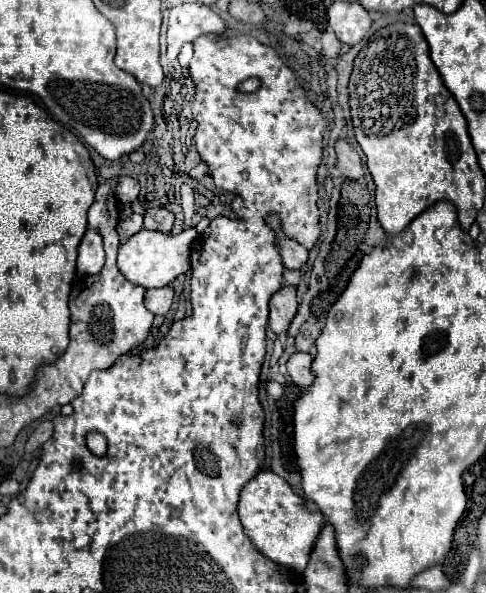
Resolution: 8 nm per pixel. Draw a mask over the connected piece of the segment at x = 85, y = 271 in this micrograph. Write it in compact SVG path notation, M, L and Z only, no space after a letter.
M87 229L81 245L79 245L79 257L77 257L77 273L79 275L97 275L103 269L105 263L105 251L101 243L101 235L97 231Z

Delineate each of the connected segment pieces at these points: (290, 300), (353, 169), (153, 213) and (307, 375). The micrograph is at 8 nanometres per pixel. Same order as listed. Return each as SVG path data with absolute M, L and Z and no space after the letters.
M287 285L281 287L269 303L269 327L273 333L283 335L287 333L293 317L297 313L297 297L295 297L295 287Z
M337 141L335 145L337 149L337 169L351 181L361 181L365 177L363 173L363 163L359 153L355 151L353 145L349 145L347 141Z
M163 207L159 209L147 209L145 211L145 229L155 229L163 233L171 233L171 227L175 223L175 215Z
M295 353L287 361L287 371L289 371L291 381L303 389L307 389L315 379L315 375L311 371L311 361L313 361L313 357L309 353Z

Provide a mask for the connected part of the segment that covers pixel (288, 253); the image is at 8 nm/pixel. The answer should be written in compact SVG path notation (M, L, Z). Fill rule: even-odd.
M287 237L279 239L279 251L281 251L283 263L287 269L301 269L309 259L307 249L303 249L299 243L295 243L293 239L287 239Z

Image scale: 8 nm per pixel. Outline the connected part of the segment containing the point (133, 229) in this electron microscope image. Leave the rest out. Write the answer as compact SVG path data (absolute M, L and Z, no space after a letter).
M131 215L131 217L125 217L121 223L119 223L119 227L117 227L117 231L119 231L119 237L121 237L121 241L127 241L131 235L135 235L139 229L143 229L143 217L141 215Z

